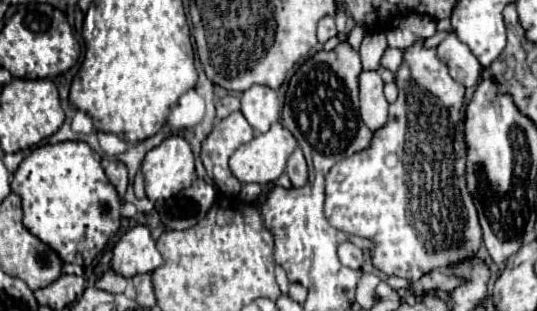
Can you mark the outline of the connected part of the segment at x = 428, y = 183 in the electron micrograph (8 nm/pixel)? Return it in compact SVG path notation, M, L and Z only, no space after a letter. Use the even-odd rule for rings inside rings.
M424 39L412 43L410 47L404 49L402 65L396 71L396 85L398 85L398 99L394 103L390 103L388 121L384 123L384 127L380 127L372 133L370 147L354 153L352 157L342 159L340 163L336 163L328 171L324 213L326 213L326 219L330 221L332 227L336 227L344 233L350 233L350 235L370 239L374 243L374 247L370 249L370 259L372 259L372 265L376 269L380 269L386 275L398 275L398 277L408 279L408 281L418 281L422 275L426 275L434 269L450 269L450 267L454 267L454 265L458 265L466 259L472 259L478 253L478 249L482 247L482 229L480 229L480 223L478 223L476 205L470 197L468 183L466 183L466 141L464 141L464 123L462 123L462 107L464 107L464 93L466 93L464 85L450 77L446 63L436 53L436 47L426 47Z

